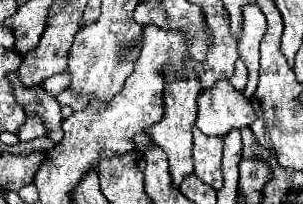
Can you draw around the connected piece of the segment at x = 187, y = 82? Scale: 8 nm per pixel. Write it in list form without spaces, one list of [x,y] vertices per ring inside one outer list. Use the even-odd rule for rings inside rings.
[[[179,78],[175,82],[169,82],[167,90],[165,90],[165,116],[159,124],[153,124],[151,130],[147,130],[151,140],[167,154],[169,172],[171,172],[175,186],[179,186],[185,180],[185,176],[189,176],[193,172],[191,128],[197,120],[197,96],[199,96],[199,92],[201,92],[201,84],[197,78]]]

